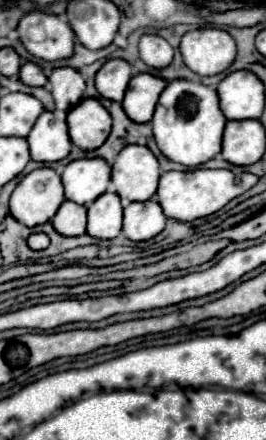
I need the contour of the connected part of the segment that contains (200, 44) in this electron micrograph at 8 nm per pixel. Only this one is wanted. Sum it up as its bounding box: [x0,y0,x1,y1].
[179,27,235,77]

